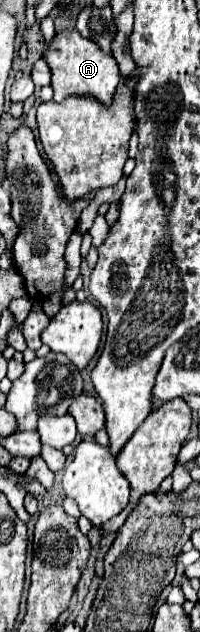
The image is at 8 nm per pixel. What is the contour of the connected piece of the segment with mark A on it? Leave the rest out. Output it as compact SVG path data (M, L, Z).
M65 28L63 32L57 32L51 42L45 44L43 60L49 64L49 70L53 74L51 88L53 88L53 102L61 102L67 96L79 96L79 94L91 94L101 104L111 104L115 88L121 80L119 66L111 54L103 54L101 48L95 46L95 42L89 42L87 38L81 38L75 28Z

